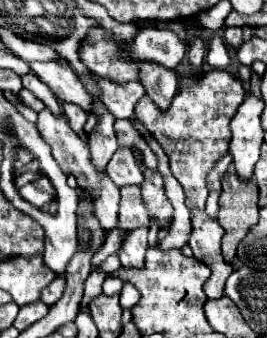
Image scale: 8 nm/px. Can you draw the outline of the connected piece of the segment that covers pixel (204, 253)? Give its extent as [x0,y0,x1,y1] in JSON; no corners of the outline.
[190,209,234,299]

